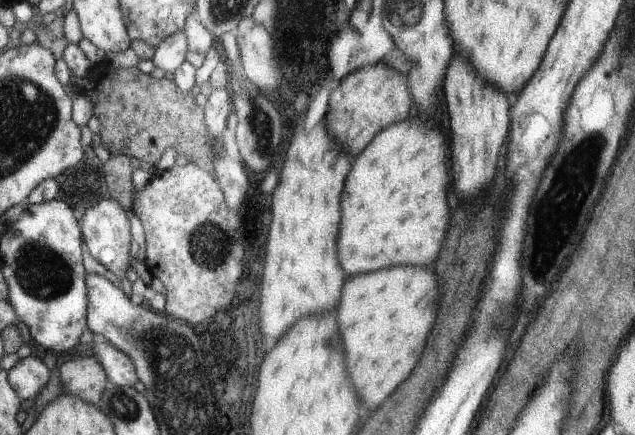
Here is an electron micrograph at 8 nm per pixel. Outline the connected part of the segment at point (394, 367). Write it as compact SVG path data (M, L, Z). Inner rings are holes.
M400 264L362 276L350 276L350 280L346 280L346 288L342 288L342 304L338 304L336 312L338 330L344 342L346 372L350 374L358 400L362 400L362 406L366 406L369 413L378 409L392 392L398 390L417 366L438 314L440 294L432 266Z

